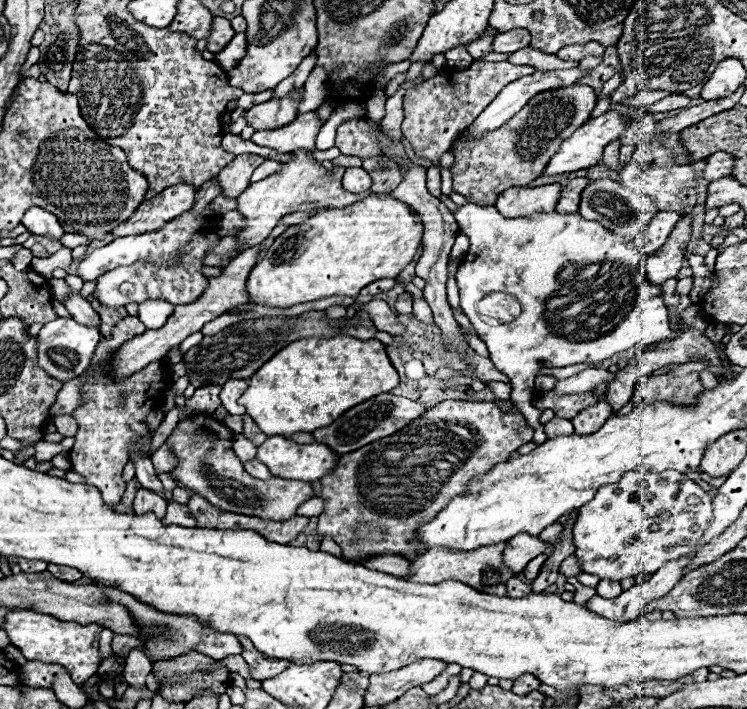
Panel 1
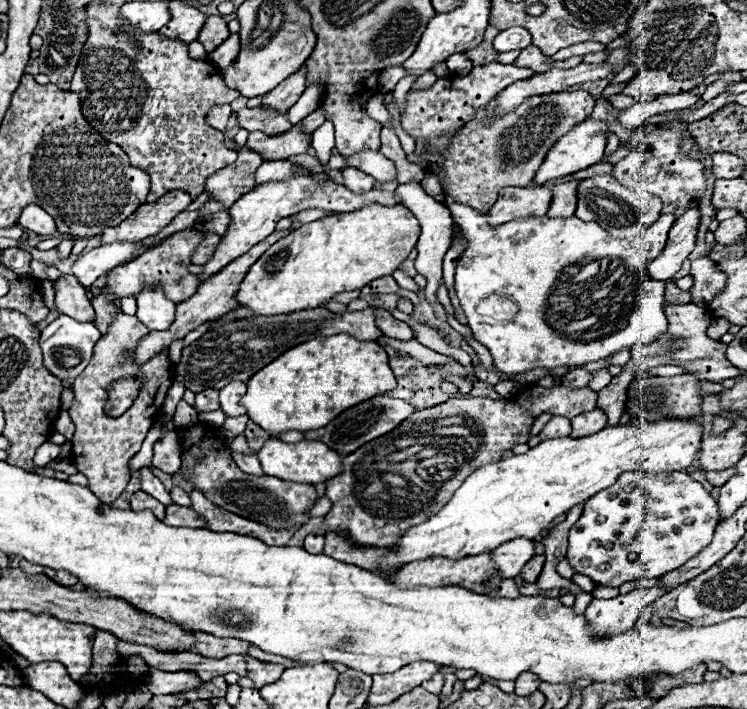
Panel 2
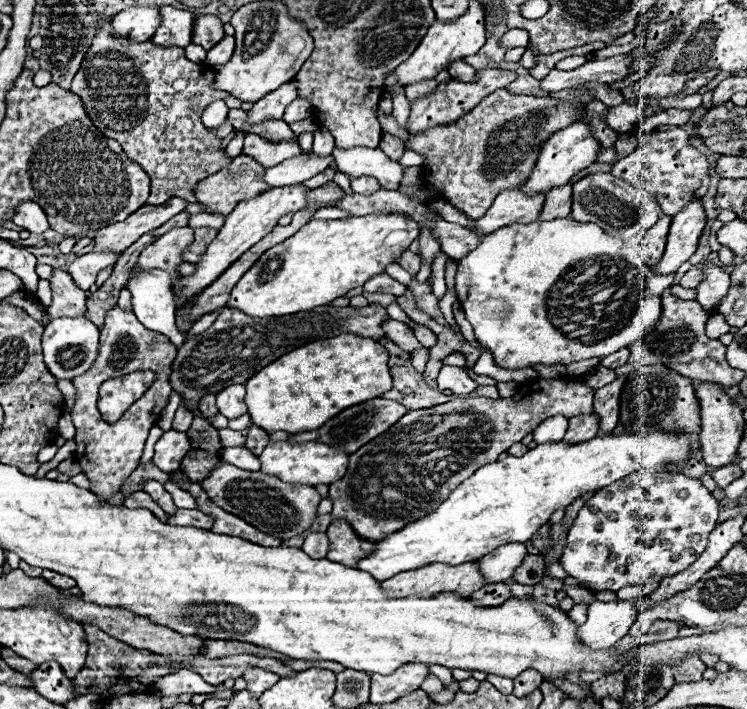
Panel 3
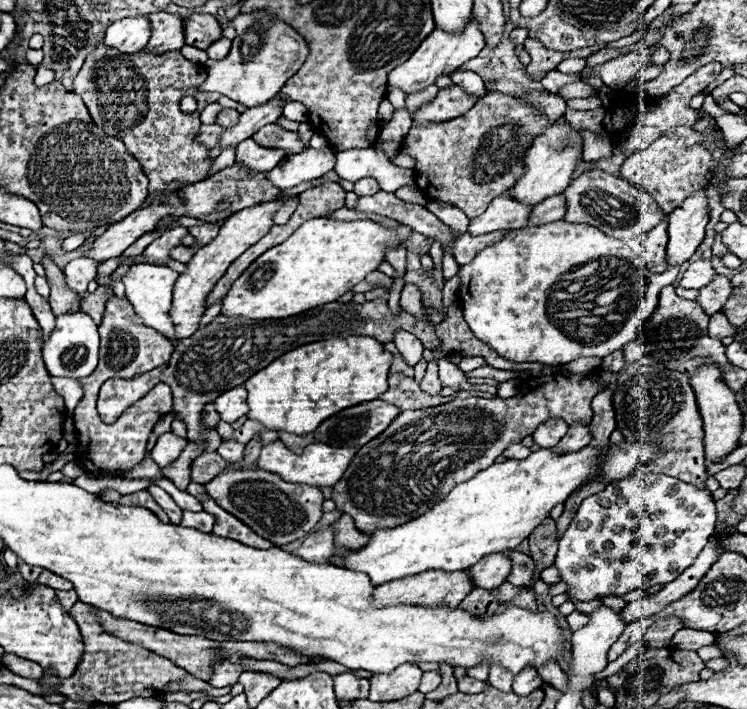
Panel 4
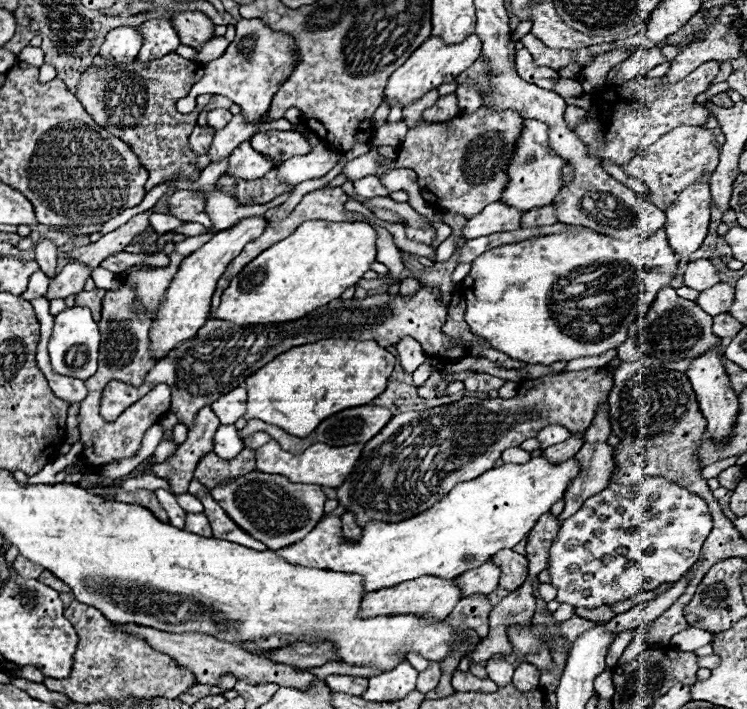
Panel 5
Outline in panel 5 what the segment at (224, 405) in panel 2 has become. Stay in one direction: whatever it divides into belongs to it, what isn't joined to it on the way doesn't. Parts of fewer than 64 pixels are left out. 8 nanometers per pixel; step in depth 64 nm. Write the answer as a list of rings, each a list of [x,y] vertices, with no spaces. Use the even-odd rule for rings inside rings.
[[[234,388],[232,392],[220,396],[210,408],[220,418],[220,424],[234,424],[246,412],[246,388]]]

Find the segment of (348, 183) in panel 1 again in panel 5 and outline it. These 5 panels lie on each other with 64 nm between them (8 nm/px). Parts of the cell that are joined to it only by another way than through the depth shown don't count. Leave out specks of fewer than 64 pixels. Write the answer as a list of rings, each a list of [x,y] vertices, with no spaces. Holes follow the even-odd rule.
[[[366,176],[354,182],[356,196],[372,198],[372,196],[388,196],[388,190],[382,186],[382,182],[376,176]]]

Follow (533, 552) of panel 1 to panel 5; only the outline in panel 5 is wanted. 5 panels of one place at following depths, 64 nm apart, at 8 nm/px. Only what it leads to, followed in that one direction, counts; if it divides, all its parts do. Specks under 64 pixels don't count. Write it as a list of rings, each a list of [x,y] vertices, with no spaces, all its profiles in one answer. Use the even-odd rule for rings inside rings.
[[[486,562],[480,568],[458,576],[456,584],[460,584],[460,592],[464,592],[462,598],[466,598],[472,594],[490,594],[492,590],[498,588],[498,578],[500,578],[500,568],[492,562]]]

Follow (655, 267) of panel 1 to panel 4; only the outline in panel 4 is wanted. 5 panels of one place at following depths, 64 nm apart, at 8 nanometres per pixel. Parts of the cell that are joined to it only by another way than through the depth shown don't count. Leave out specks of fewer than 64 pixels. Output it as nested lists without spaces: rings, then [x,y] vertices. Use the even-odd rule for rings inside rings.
[[[706,190],[694,192],[674,208],[674,212],[668,214],[668,262],[670,266],[678,266],[686,262],[700,242],[704,240],[706,234],[706,224],[708,224],[708,198]]]

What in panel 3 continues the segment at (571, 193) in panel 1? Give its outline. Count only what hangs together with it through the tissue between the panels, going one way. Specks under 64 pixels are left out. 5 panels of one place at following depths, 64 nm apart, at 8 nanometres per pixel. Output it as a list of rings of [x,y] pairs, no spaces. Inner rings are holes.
[[[568,184],[564,188],[556,188],[556,190],[548,192],[538,220],[554,220],[560,216],[570,216],[570,202],[572,202],[570,190],[572,190],[572,186]]]

